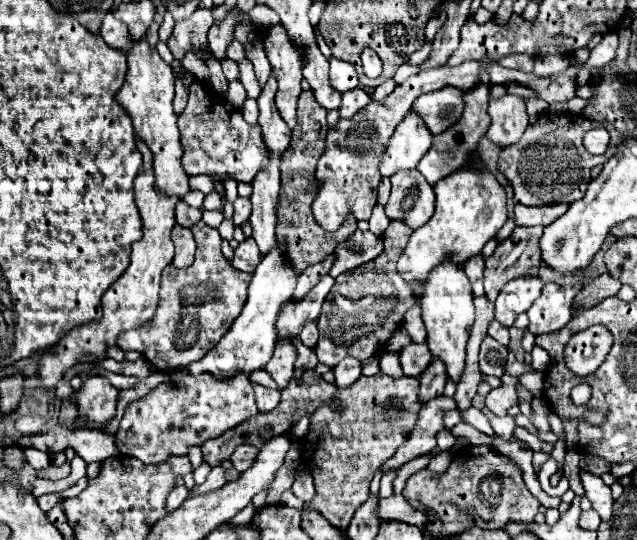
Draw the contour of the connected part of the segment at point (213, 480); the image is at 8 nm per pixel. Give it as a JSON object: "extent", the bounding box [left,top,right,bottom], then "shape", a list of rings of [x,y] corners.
{"extent":[190,468,226,496],"shape":[[[212,468],[212,472],[208,474],[206,482],[200,484],[200,486],[194,486],[190,490],[190,496],[200,496],[200,494],[206,494],[206,492],[212,492],[220,486],[224,486],[226,480],[224,480],[224,468]]]}

